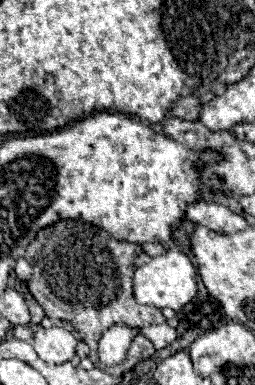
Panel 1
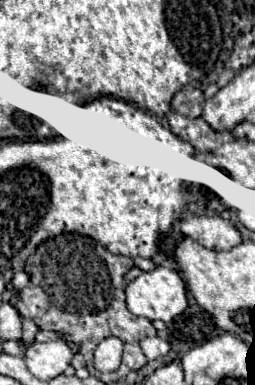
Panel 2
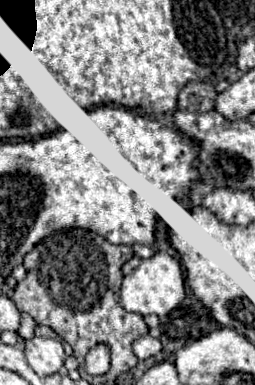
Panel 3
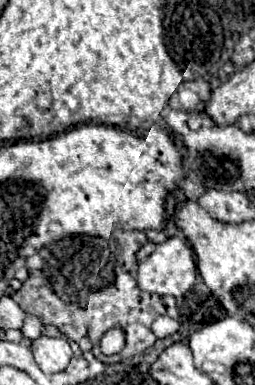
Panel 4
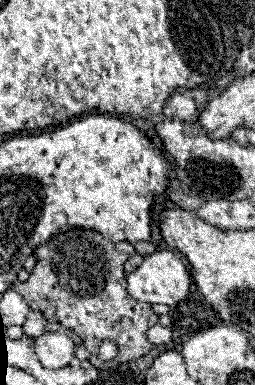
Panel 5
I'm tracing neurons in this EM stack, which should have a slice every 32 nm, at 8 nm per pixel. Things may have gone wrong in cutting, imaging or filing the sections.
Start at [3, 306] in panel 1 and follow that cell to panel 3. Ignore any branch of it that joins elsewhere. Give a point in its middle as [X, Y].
[6, 316]

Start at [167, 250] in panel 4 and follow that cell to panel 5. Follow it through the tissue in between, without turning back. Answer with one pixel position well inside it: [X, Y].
[161, 281]

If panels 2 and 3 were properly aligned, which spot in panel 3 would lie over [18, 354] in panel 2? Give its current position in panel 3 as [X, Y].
[16, 345]

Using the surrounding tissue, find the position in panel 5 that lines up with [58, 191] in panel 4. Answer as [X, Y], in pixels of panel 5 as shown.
[61, 182]

